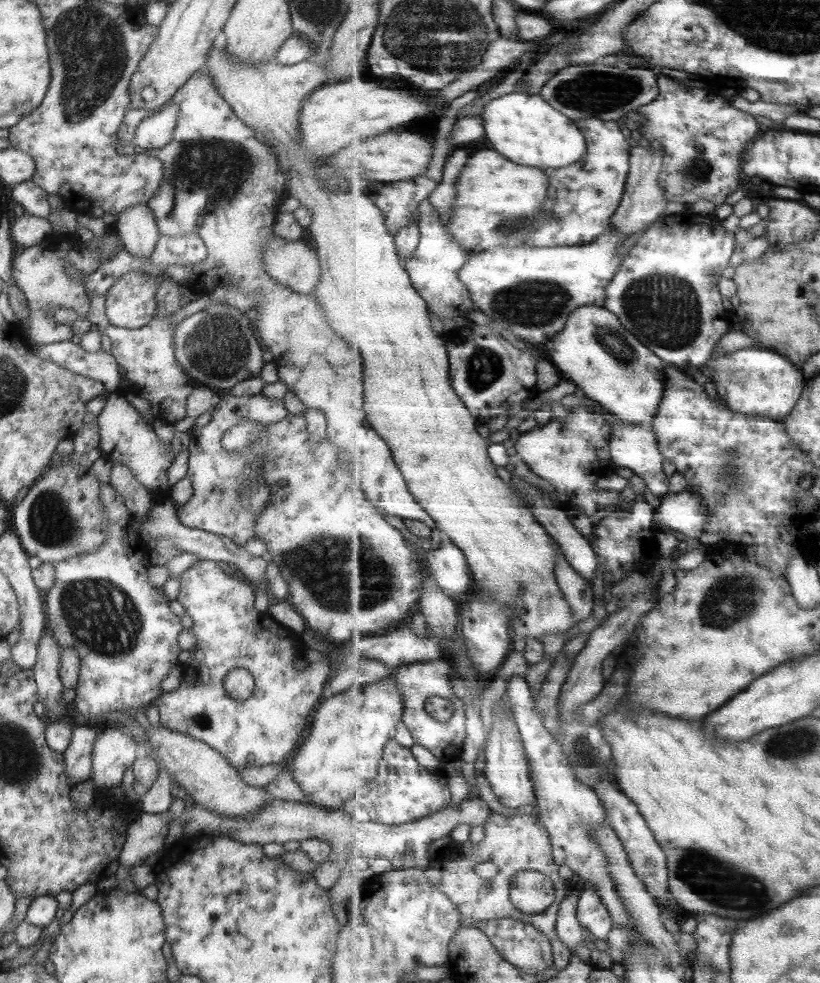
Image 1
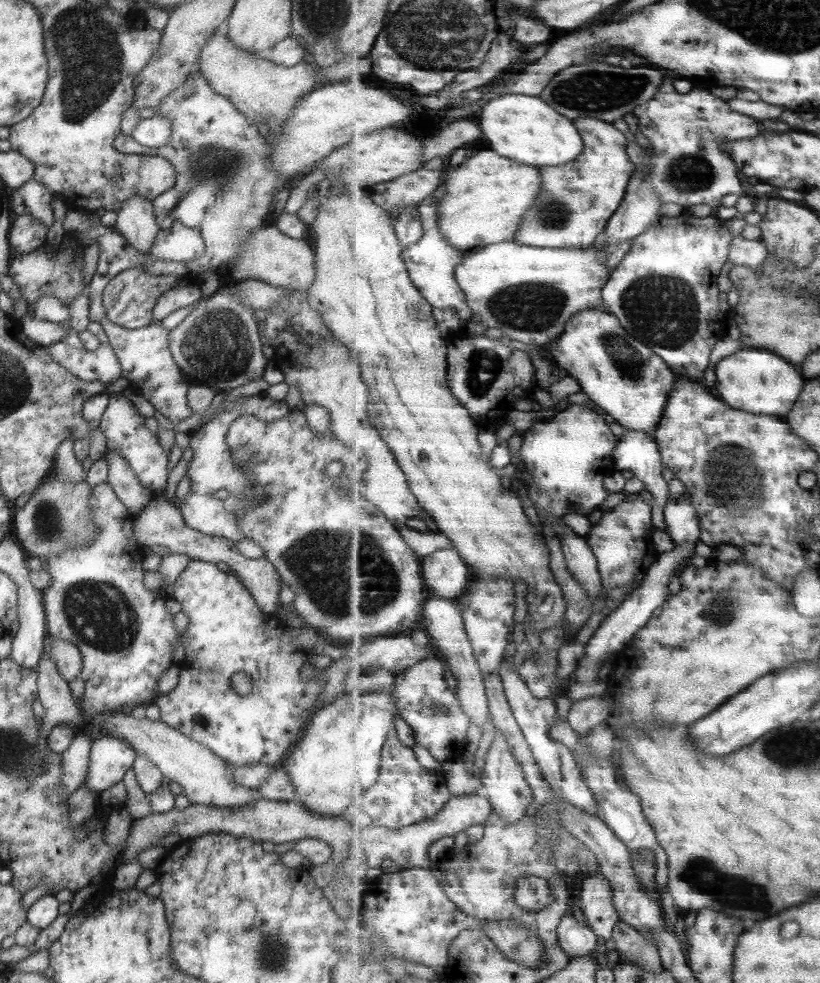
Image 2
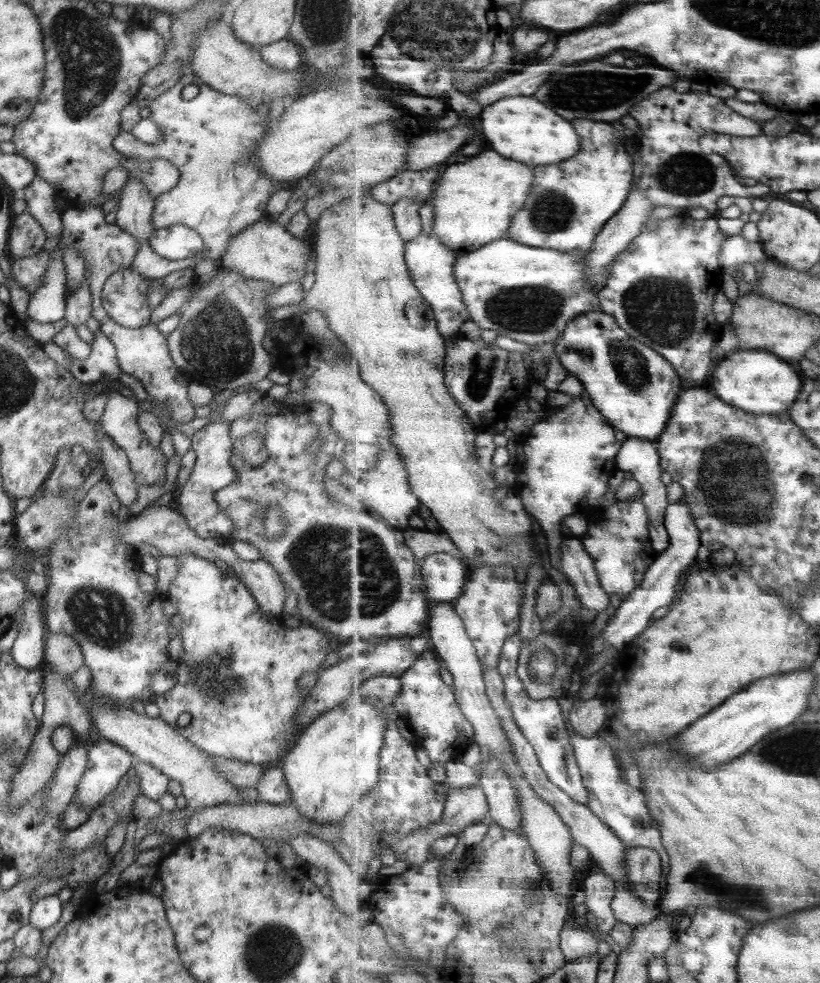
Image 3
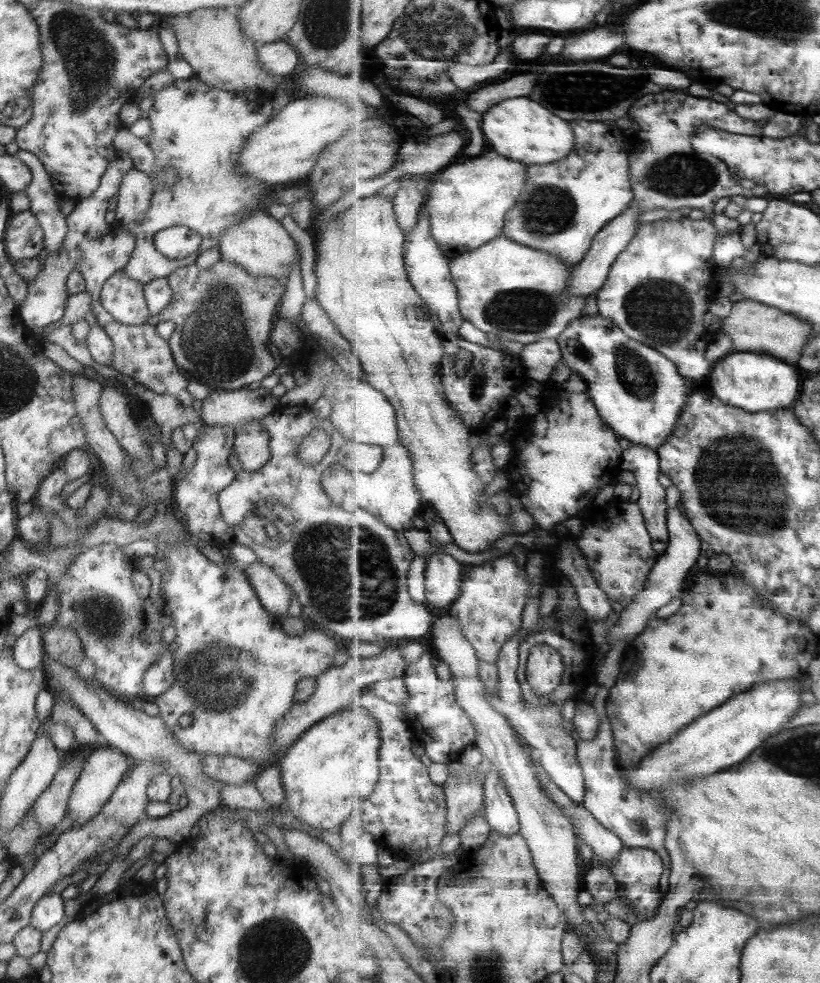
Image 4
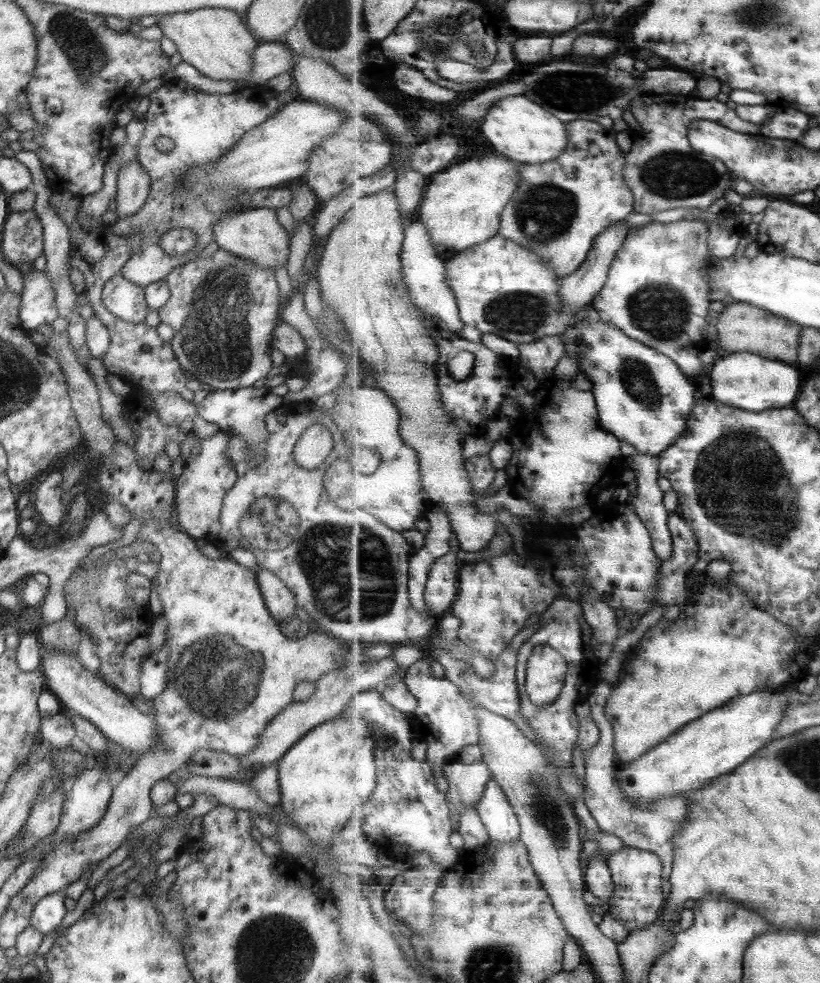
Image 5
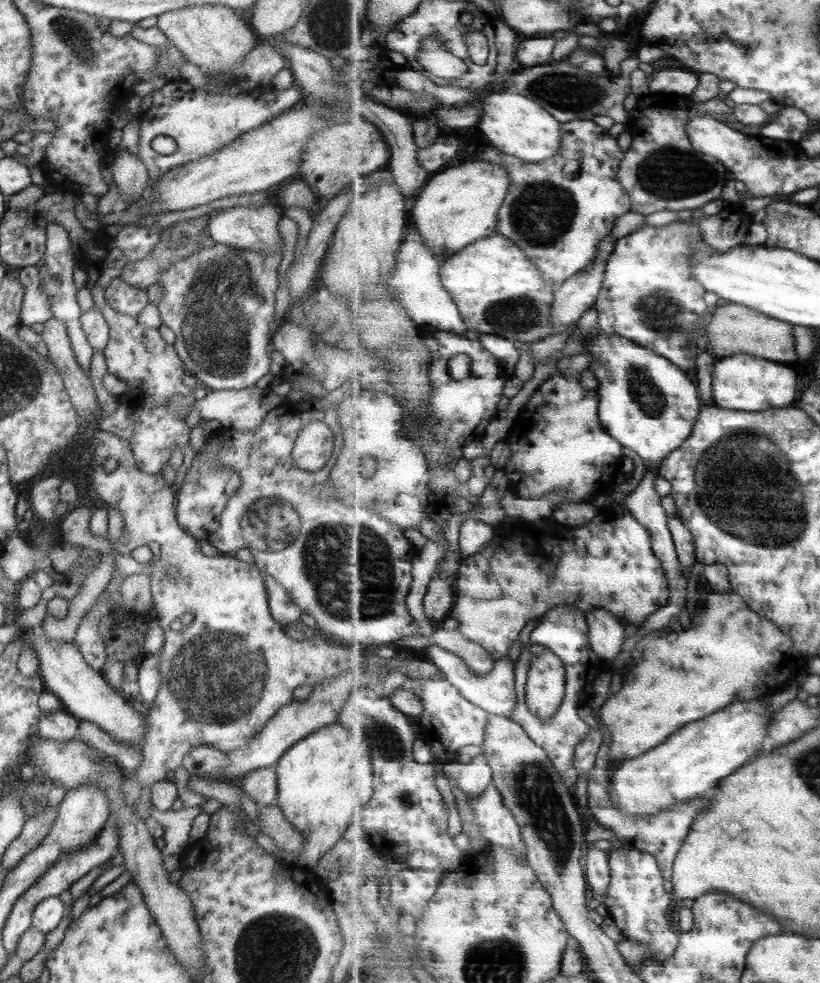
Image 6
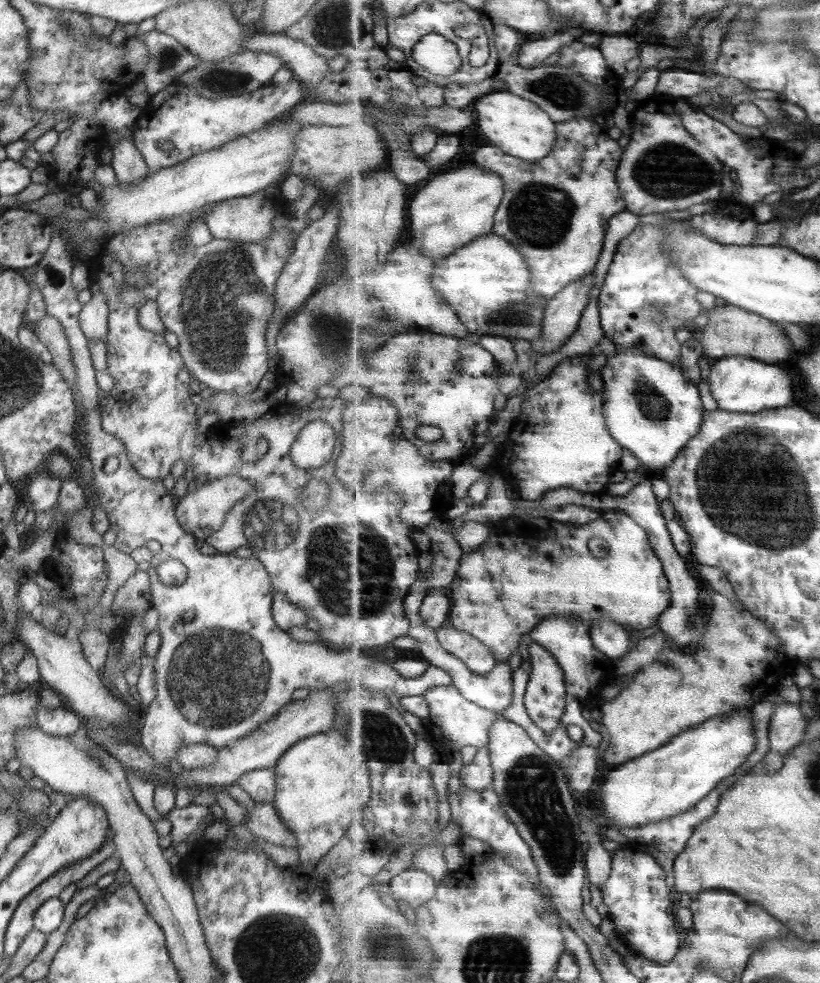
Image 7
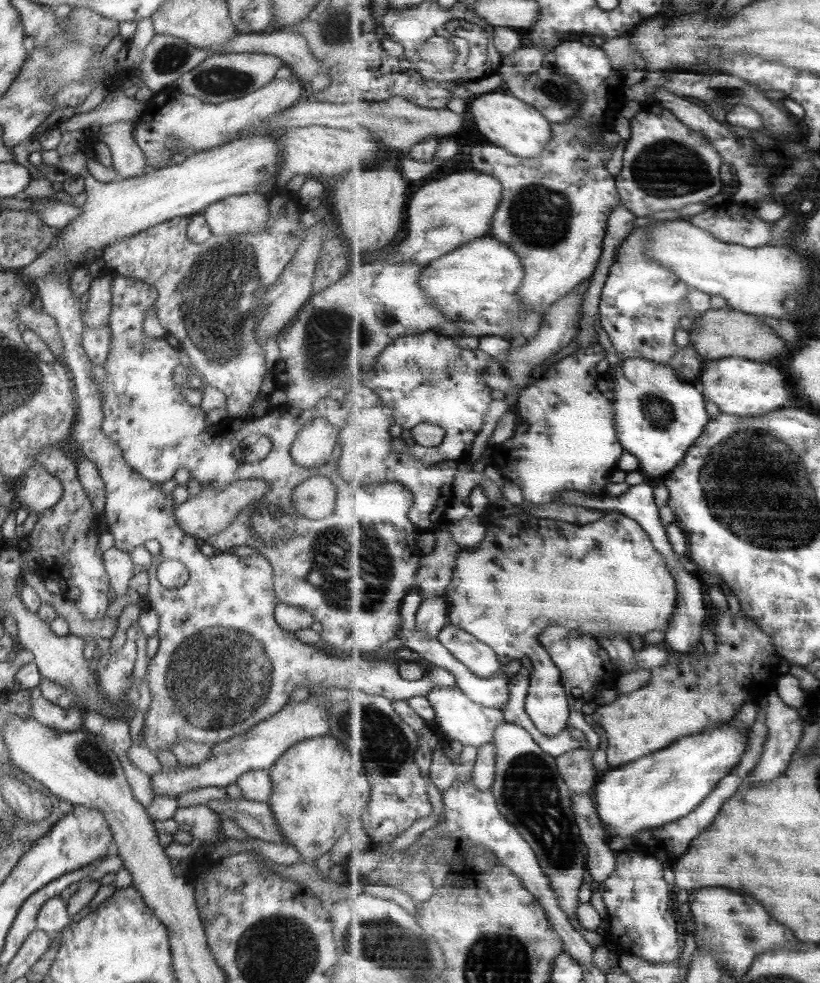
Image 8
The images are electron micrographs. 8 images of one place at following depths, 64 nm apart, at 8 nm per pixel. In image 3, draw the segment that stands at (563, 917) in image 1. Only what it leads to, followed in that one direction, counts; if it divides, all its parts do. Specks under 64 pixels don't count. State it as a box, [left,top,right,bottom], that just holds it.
[561,917,604,962]

